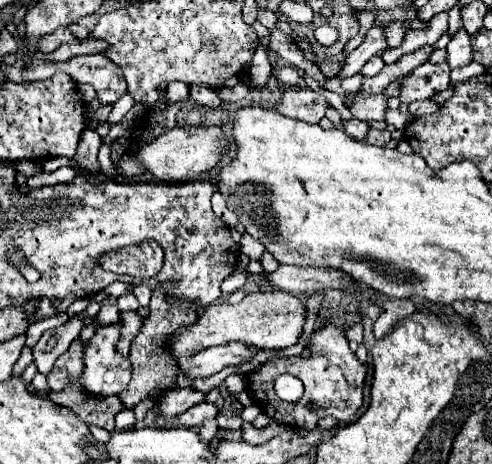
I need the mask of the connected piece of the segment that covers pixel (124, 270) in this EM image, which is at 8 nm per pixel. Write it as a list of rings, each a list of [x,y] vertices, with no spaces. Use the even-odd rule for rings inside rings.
[[[140,242],[110,250],[98,258],[98,264],[114,274],[128,274],[136,278],[152,278],[162,270],[164,252],[156,242]]]

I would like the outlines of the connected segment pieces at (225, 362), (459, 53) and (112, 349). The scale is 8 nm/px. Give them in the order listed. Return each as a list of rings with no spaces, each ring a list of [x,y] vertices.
[[[230,342],[216,348],[208,348],[204,352],[198,352],[192,360],[180,360],[180,372],[186,374],[192,380],[194,378],[208,378],[216,372],[220,372],[226,366],[244,364],[252,356],[254,346],[244,342]]]
[[[460,30],[448,44],[448,64],[450,68],[458,68],[458,66],[466,66],[470,64],[472,58],[472,48],[470,48],[470,36],[466,34],[466,30]]]
[[[114,324],[114,326],[100,326],[96,330],[96,334],[86,342],[84,346],[84,370],[78,378],[78,384],[82,386],[82,390],[86,390],[88,394],[96,396],[96,398],[106,398],[106,396],[118,396],[130,382],[130,364],[126,358],[122,358],[116,352],[116,342],[120,338],[120,328],[122,324]]]

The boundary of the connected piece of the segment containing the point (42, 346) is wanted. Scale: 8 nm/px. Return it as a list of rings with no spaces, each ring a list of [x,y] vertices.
[[[70,318],[66,324],[58,326],[58,328],[52,328],[52,330],[46,330],[42,334],[42,338],[32,348],[34,364],[36,364],[38,372],[48,374],[52,370],[52,364],[56,362],[56,358],[62,356],[70,348],[72,340],[80,334],[82,326],[84,326],[82,320]]]

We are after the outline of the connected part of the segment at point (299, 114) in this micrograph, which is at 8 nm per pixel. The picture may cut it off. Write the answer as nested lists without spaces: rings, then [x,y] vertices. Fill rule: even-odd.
[[[304,87],[285,91],[278,112],[308,124],[318,124],[328,108],[330,108],[328,100]]]

